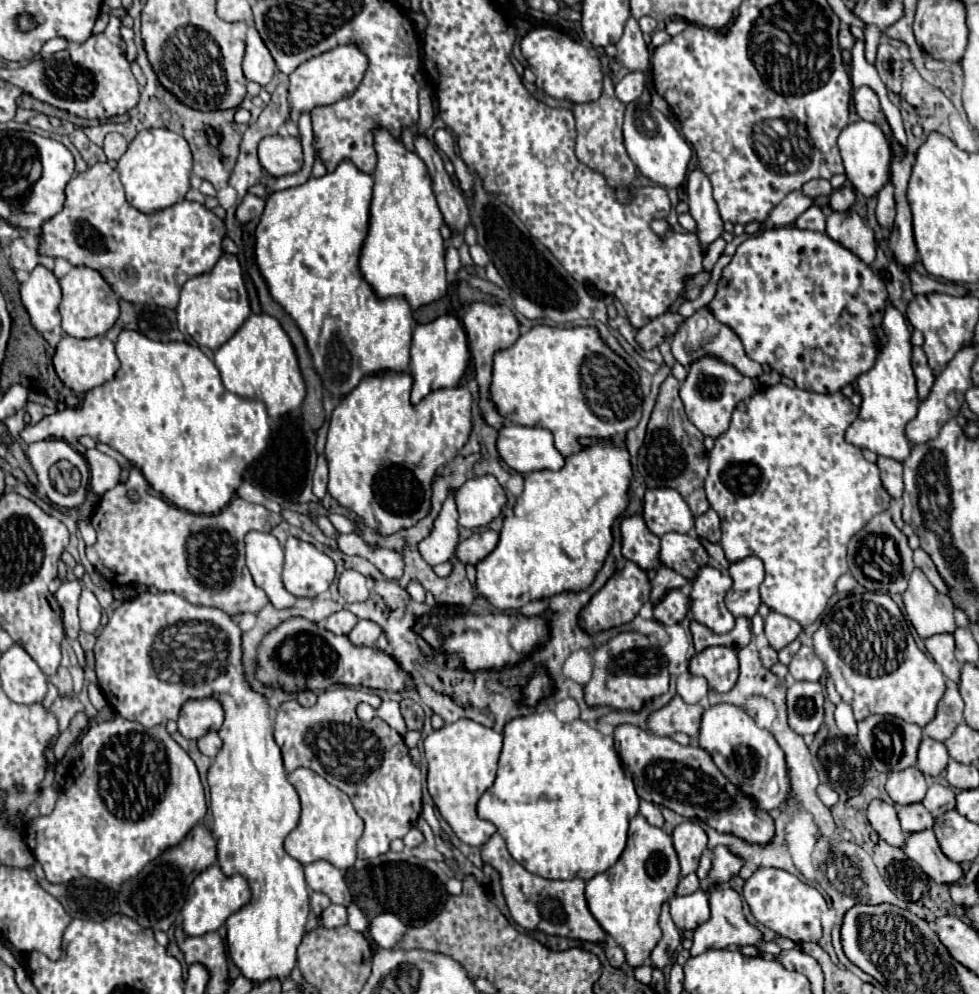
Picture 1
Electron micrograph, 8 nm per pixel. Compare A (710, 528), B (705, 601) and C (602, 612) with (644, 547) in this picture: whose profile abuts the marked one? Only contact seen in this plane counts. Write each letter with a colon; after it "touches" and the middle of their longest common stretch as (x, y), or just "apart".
A: apart
B: apart
C: touches (636, 564)

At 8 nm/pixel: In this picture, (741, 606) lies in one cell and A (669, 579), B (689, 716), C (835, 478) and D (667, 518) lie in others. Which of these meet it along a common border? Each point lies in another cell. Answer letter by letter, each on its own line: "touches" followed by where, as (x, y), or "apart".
A: apart
B: apart
C: touches (764, 570)
D: apart

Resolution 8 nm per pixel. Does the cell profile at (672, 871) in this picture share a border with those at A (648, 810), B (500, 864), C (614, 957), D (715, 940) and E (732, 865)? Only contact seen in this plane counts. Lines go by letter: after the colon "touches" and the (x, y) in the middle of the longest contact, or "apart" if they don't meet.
A: touches (649, 822)
B: touches (591, 912)
C: touches (621, 948)
D: apart
E: apart

